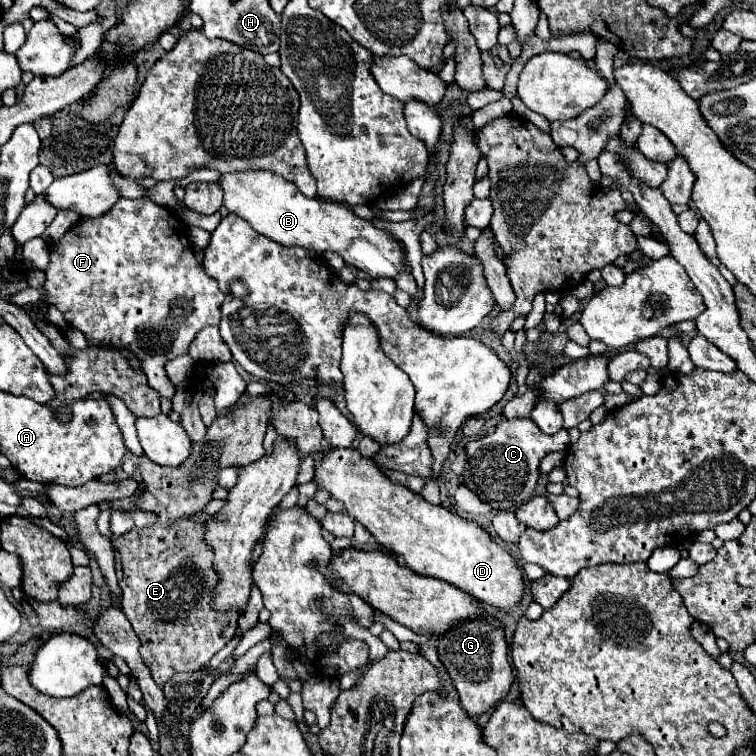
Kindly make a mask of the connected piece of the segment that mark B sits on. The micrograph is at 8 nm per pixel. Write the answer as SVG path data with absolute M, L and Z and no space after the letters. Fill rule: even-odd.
M266 170L230 172L222 174L218 184L224 190L224 206L228 212L248 220L258 234L268 236L282 246L302 246L318 254L326 250L338 252L348 266L366 272L370 278L396 278L398 272L410 270L402 246L384 230L374 228L368 220L358 218L344 206L298 194L298 188L282 176Z

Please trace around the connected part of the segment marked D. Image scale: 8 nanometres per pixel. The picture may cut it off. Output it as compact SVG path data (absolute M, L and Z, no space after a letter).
M332 448L314 468L316 486L320 490L326 490L330 498L344 504L344 510L350 518L358 520L362 526L368 528L368 532L376 538L378 544L382 544L388 552L394 552L396 556L404 558L406 566L422 576L440 578L470 596L492 604L502 610L510 610L518 606L524 586L522 586L522 572L516 568L514 558L496 542L490 540L490 534L482 530L476 522L466 520L442 506L428 504L420 494L408 492L408 488L400 488L400 484L392 484L380 470L376 470L376 464L368 458L362 458L356 448Z

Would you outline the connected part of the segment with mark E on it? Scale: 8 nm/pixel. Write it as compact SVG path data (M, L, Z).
M258 396L248 406L242 406L234 410L228 416L220 416L214 420L206 436L194 444L192 456L174 468L152 464L146 456L140 458L140 494L134 500L134 506L144 512L154 512L158 516L156 524L146 526L142 530L134 528L128 532L128 536L122 536L114 544L114 552L120 554L122 570L116 570L118 574L118 586L122 588L122 610L126 618L130 620L136 636L140 638L140 656L144 664L150 668L154 682L162 688L174 674L178 672L196 672L200 670L222 646L226 646L236 628L238 628L238 610L220 612L212 606L216 596L216 584L220 582L218 572L212 568L212 556L214 552L210 548L204 548L204 530L206 526L200 522L194 522L194 514L202 514L206 504L214 500L216 490L216 474L224 468L242 468L248 466L264 456L262 440L266 434L266 422L268 408L260 408L260 400L264 396Z

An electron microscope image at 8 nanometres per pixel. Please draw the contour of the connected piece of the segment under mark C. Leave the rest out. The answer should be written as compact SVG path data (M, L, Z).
M530 418L502 420L496 424L492 434L466 444L466 464L462 478L464 486L470 488L482 502L490 504L500 512L516 512L534 494L540 460L550 452L566 452L570 446L568 430L560 430L554 436L540 432L540 428Z

